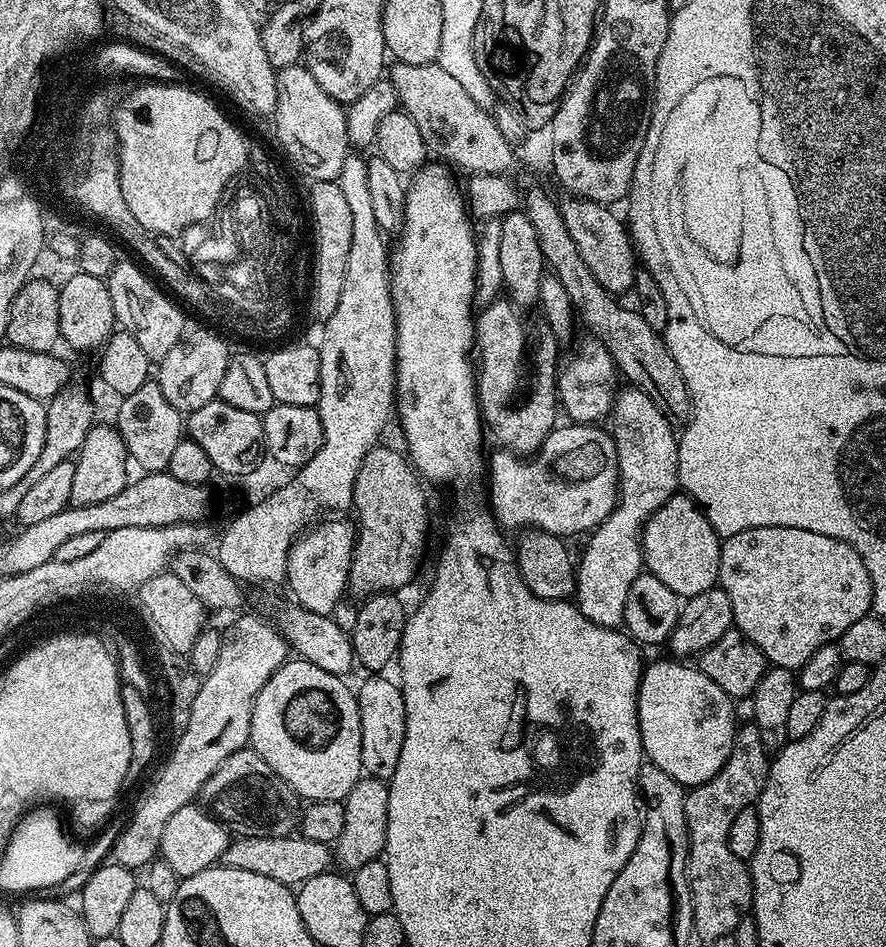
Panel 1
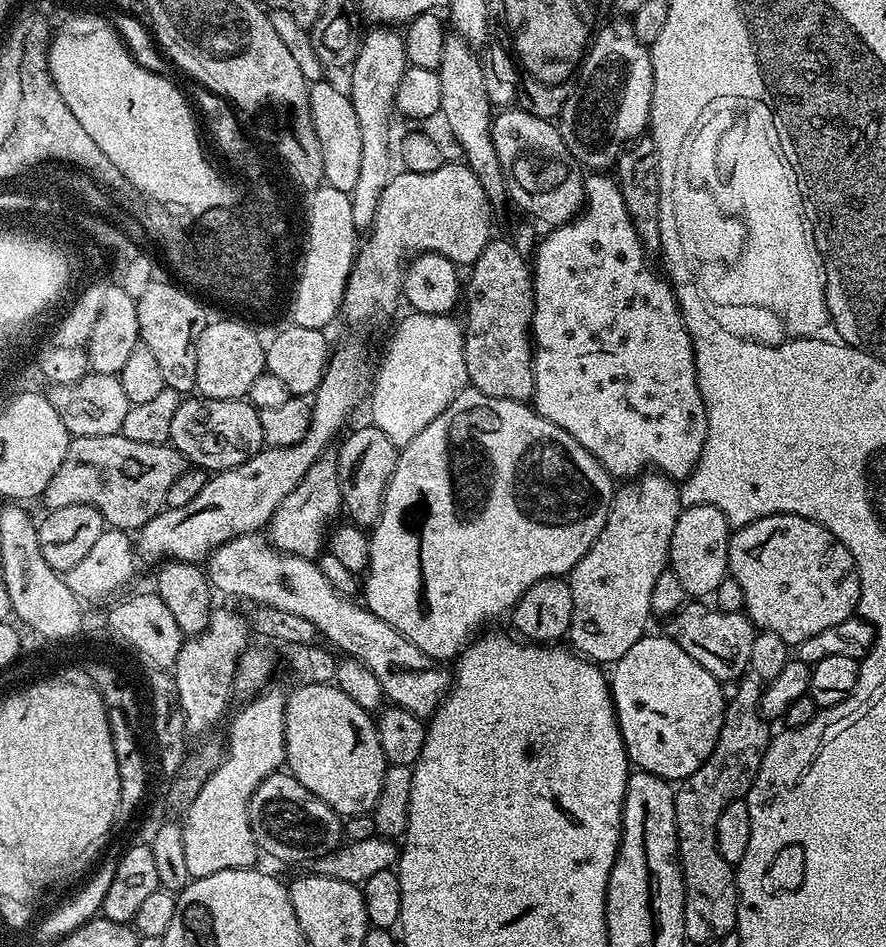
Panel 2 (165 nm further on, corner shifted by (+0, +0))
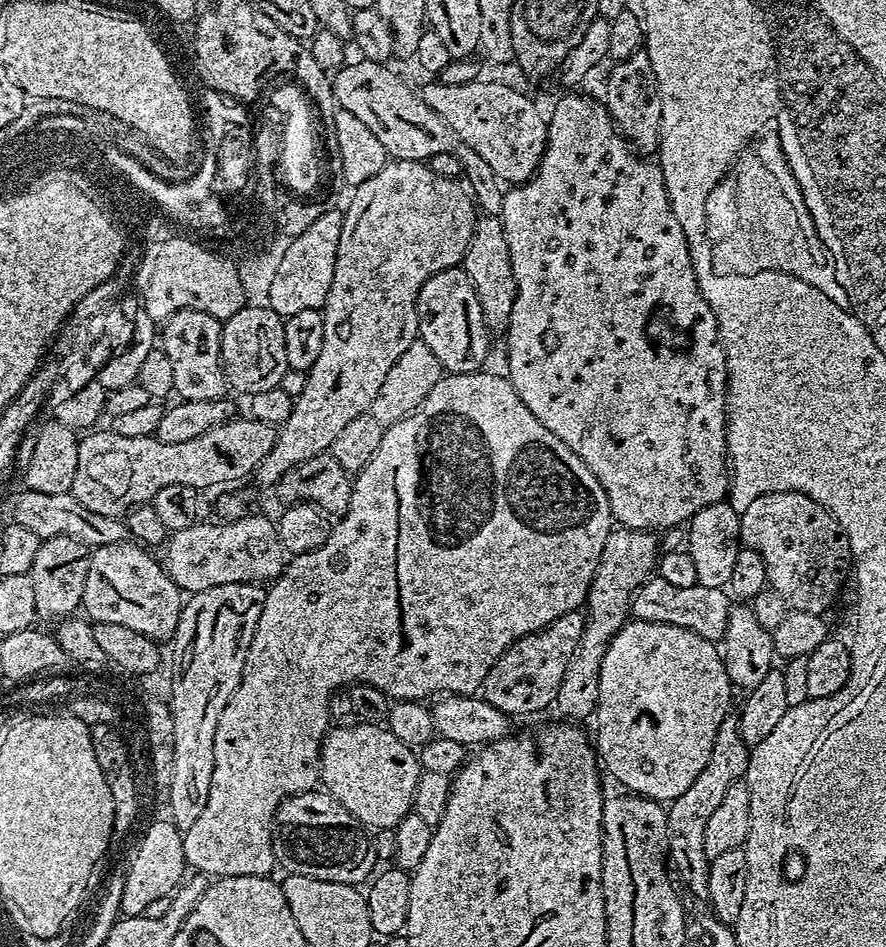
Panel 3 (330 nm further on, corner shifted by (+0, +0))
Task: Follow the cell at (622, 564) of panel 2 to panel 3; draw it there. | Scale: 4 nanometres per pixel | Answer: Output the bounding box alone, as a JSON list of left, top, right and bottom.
[554,527,662,722]

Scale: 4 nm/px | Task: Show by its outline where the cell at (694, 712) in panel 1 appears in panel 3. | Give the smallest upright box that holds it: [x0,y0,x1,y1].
[594,619,734,802]

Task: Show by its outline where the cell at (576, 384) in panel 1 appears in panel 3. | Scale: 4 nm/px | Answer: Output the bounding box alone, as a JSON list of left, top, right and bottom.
[498,96,728,530]

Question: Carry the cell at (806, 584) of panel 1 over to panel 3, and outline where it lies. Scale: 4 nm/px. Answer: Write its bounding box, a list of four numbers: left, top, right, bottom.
[740,492,853,616]

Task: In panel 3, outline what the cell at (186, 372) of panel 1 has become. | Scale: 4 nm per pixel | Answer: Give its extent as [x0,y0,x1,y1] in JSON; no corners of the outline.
[220,305,289,398]

